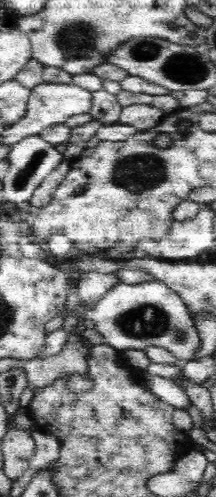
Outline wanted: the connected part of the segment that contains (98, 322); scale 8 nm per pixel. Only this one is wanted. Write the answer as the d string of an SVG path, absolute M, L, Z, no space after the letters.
M152 280L138 284L118 282L101 295L93 306L82 306L78 302L74 313L79 321L84 321L84 323L91 321L95 330L104 336L107 343L121 352L127 349L144 350L151 345L168 350L182 363L190 365L194 352L200 347L200 338L191 312L187 309L183 299L162 281Z

